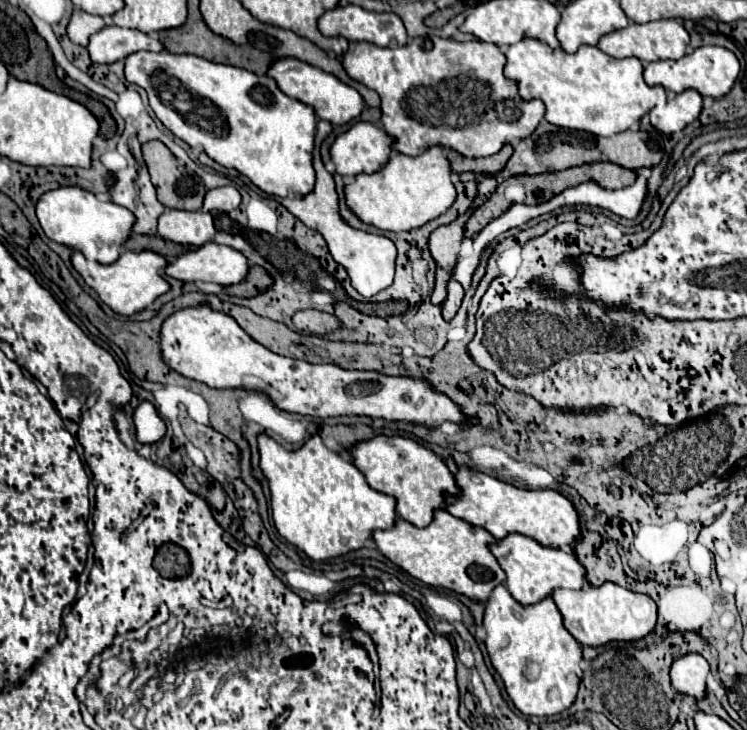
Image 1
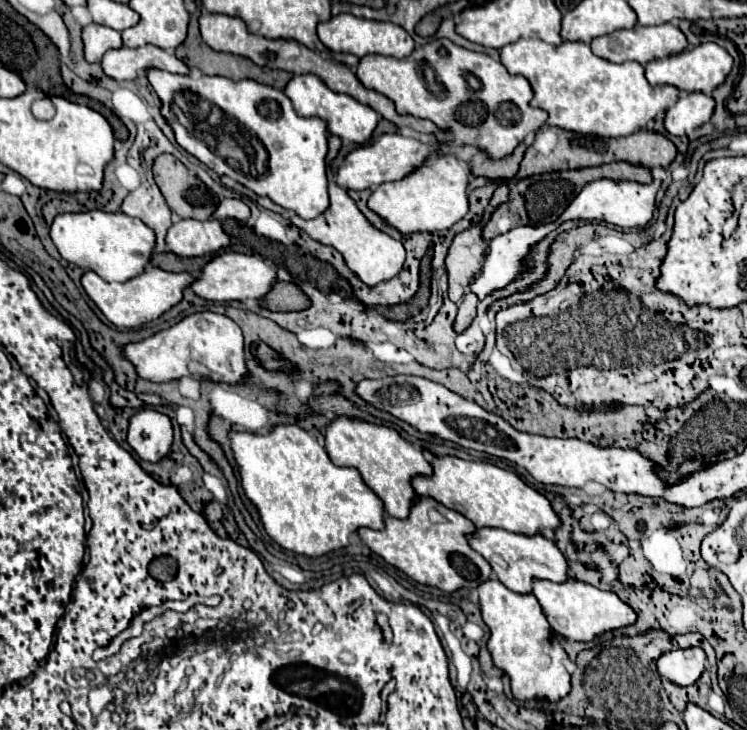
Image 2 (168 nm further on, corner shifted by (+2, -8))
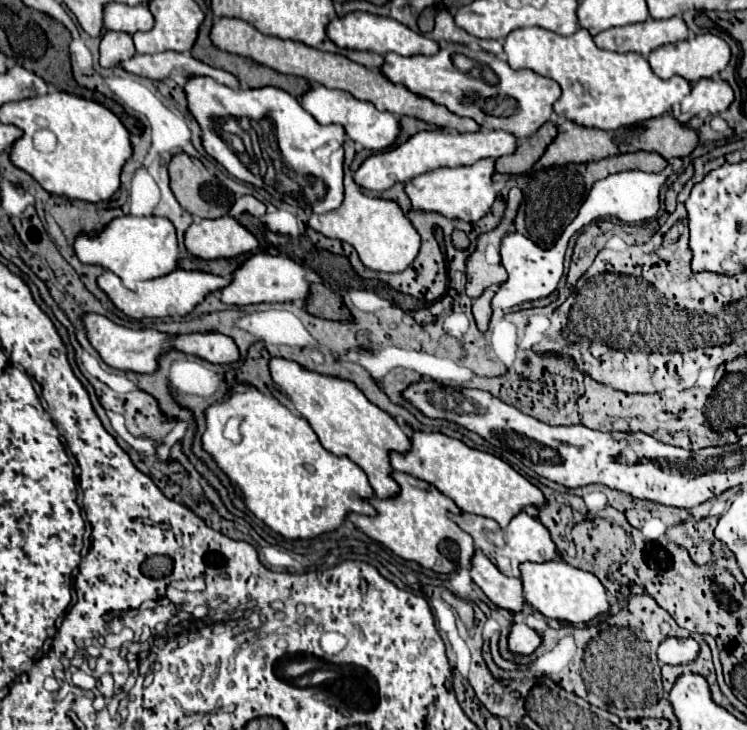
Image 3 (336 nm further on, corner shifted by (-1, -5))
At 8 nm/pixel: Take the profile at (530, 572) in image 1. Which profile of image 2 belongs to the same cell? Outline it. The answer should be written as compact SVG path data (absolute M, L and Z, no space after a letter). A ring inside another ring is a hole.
M481 527L481 529L475 529L473 533L469 533L467 541L477 553L481 553L489 561L497 579L511 591L531 593L533 577L551 579L555 583L561 583L567 579L567 561L565 561L563 553L557 549L557 545L553 541L545 539L543 535L523 535L523 533L511 533L505 529L497 529L497 527L491 527L491 529ZM493 557L497 557L501 561L493 561ZM499 563L507 563L507 567L501 567Z

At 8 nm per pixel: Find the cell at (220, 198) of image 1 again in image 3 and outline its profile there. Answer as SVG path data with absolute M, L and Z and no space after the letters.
M242 196L242 198L238 198L234 202L234 206L230 208L228 214L234 216L234 218L238 218L242 212L248 212L252 216L262 216L266 212L266 206L262 202L258 202L254 196Z

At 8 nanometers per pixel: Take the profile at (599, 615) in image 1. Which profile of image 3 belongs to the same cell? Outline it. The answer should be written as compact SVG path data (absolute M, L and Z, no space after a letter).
M560 556L542 564L526 562L520 566L520 570L522 570L522 586L526 602L546 618L568 624L586 624L610 610L610 604L606 600L608 592L602 586L602 582L594 574L566 564Z

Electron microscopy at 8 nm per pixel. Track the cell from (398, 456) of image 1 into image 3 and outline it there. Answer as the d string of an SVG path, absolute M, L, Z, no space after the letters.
M284 358L270 360L270 374L274 384L290 398L294 408L310 422L312 430L318 434L322 446L336 454L348 456L354 464L358 464L366 476L374 494L378 498L396 498L400 492L398 482L392 478L390 452L406 454L410 452L410 438L402 432L396 420L372 404L352 382L316 374L304 370L300 364Z

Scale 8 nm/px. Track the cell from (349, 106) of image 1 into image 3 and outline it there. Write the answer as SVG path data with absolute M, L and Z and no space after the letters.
M312 84L310 92L306 92L306 96L302 96L302 108L306 112L310 112L320 124L340 124L340 126L344 126L346 134L356 144L360 144L368 150L374 150L374 152L390 148L394 144L396 136L398 136L398 118L394 114L380 112L370 102L356 100L352 94L348 94L344 90L330 90L326 86Z

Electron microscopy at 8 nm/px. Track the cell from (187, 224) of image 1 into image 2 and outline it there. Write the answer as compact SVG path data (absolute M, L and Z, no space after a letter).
M183 219L167 233L167 247L179 257L203 257L231 247L231 237L223 231L221 221Z

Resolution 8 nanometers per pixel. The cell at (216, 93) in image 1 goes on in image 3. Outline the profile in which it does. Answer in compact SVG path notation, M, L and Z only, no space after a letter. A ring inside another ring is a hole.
M190 76L184 84L188 110L200 126L200 140L208 156L222 164L228 174L270 192L292 206L300 206L312 214L336 210L344 198L342 162L344 162L344 128L338 124L318 124L298 102L298 98L280 88L242 88L232 90L212 78ZM226 118L244 120L242 134L220 136L218 122ZM250 120L260 120L258 124ZM270 120L272 126L268 126ZM276 136L276 144L274 144ZM226 140L226 142L224 142Z

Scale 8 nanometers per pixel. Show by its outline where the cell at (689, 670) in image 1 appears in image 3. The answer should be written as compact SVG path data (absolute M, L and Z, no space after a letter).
M666 638L658 648L658 660L662 664L690 664L698 658L700 646L694 638Z

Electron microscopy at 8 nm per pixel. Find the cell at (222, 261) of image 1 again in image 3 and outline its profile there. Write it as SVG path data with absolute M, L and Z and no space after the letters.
M264 252L252 254L246 258L234 272L232 280L226 288L220 290L220 300L224 304L260 304L260 302L290 302L290 300L304 300L308 296L310 282L304 278L306 272L300 264L286 256L270 256Z

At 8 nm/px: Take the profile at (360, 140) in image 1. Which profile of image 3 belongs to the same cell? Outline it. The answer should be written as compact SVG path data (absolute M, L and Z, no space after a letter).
M428 130L428 132L418 132L410 136L406 142L398 146L390 146L382 152L376 152L368 156L360 168L354 172L354 182L366 190L386 190L394 186L396 182L406 182L414 176L438 170L442 166L464 166L464 164L474 164L480 158L498 158L512 154L516 148L516 138L508 132L502 130L478 130L472 134L458 134L458 132L442 132L442 130Z

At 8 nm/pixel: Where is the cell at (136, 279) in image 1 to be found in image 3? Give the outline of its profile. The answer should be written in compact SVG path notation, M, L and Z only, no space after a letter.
M104 270L102 276L98 276L98 286L108 294L112 304L124 312L128 318L142 320L142 318L164 318L164 316L186 316L192 312L196 304L204 300L208 292L222 290L226 284L230 284L228 278L216 276L216 274L206 274L206 272L188 272L188 270L174 270L166 276L160 276L156 280L146 280L138 290L128 290L116 274Z

